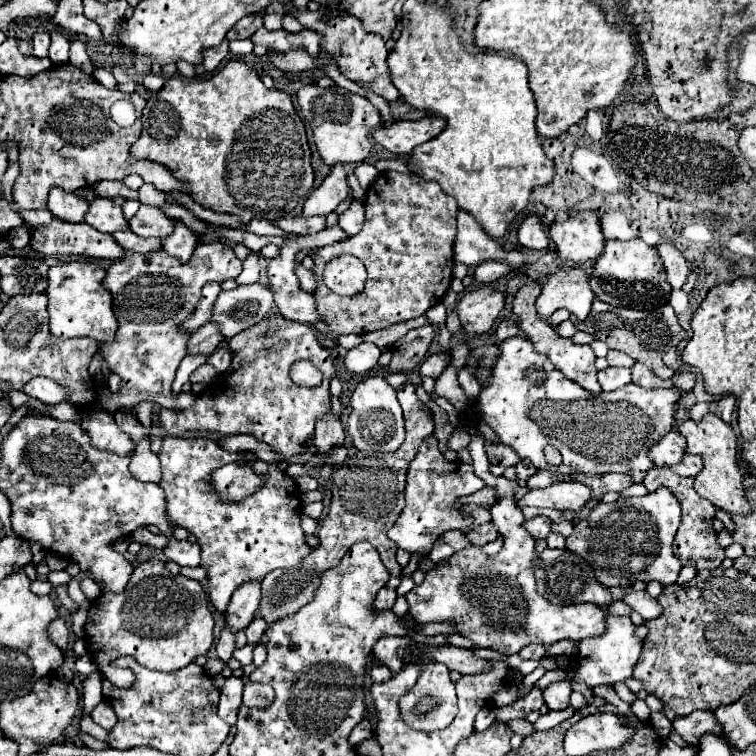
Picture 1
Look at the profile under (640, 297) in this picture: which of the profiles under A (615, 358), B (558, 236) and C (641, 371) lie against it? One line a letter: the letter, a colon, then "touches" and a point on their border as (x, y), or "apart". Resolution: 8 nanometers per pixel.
A: apart
B: touches (602, 251)
C: apart

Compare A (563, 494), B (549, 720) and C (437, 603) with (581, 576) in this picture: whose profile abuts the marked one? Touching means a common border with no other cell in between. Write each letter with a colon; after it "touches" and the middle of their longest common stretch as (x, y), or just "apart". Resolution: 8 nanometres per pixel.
A: apart
B: apart
C: touches (551, 601)

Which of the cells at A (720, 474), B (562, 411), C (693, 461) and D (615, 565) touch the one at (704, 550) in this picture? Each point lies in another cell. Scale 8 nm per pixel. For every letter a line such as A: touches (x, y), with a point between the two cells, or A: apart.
A: touches (701, 495)
B: touches (647, 472)
C: touches (680, 474)
D: touches (680, 519)

